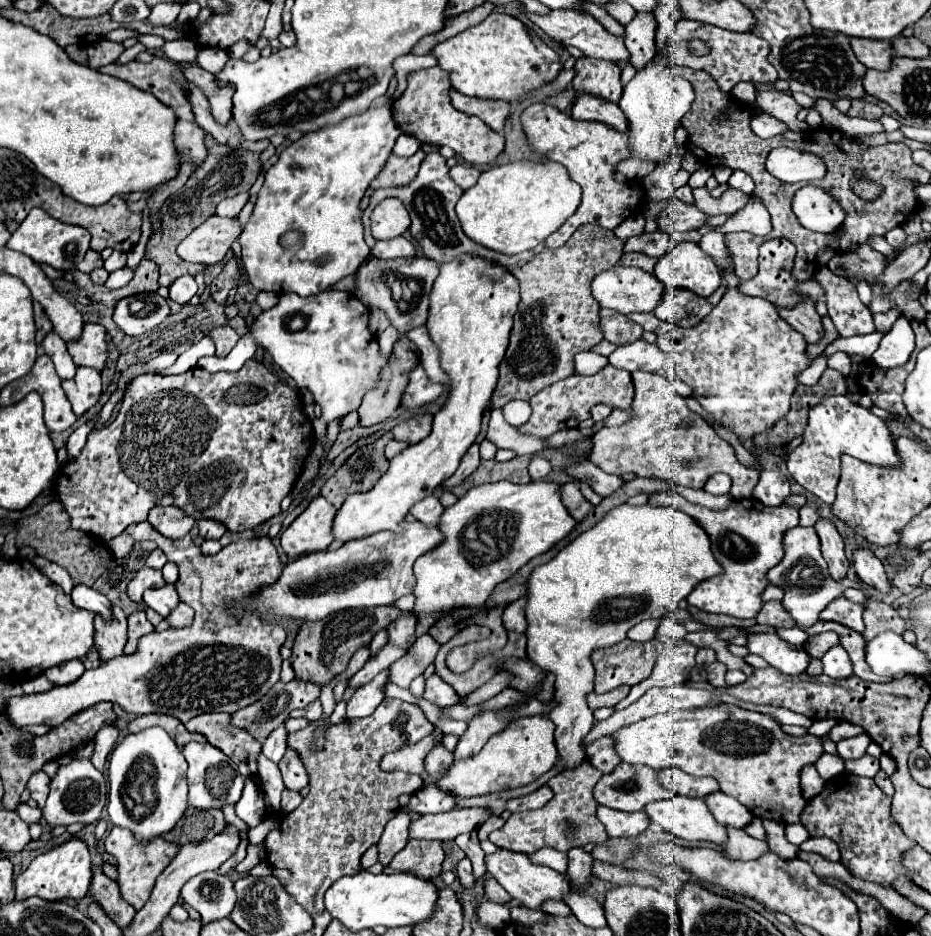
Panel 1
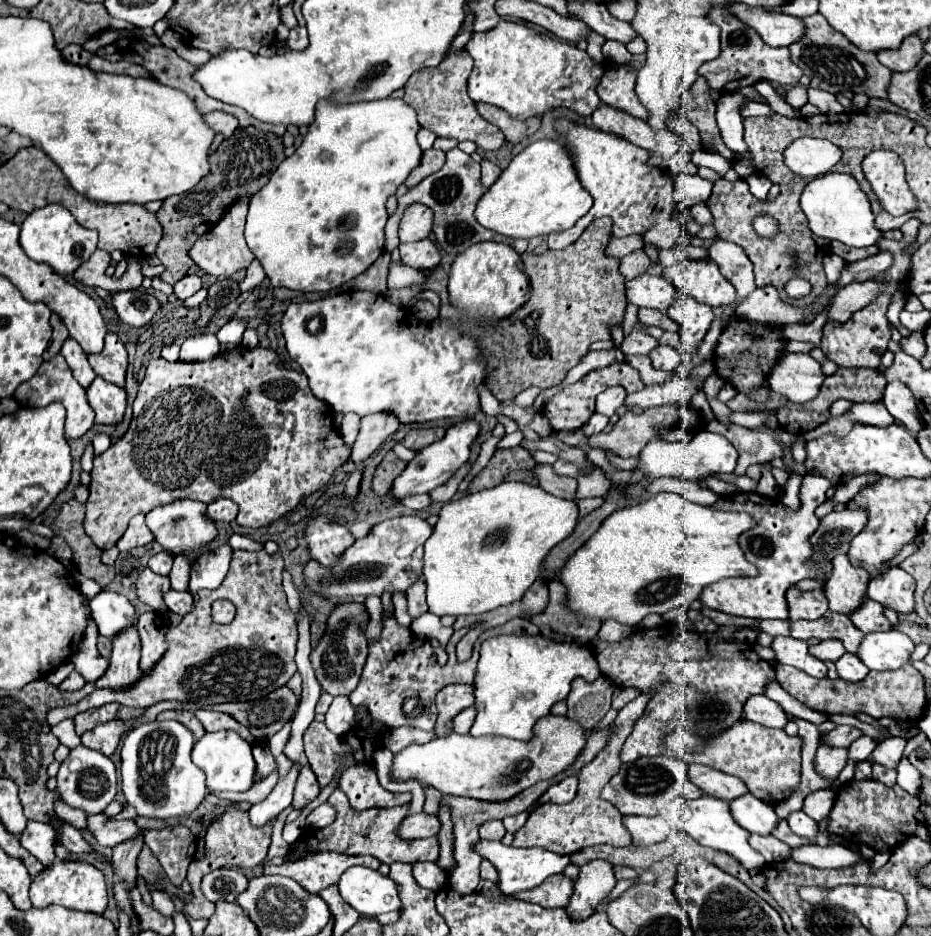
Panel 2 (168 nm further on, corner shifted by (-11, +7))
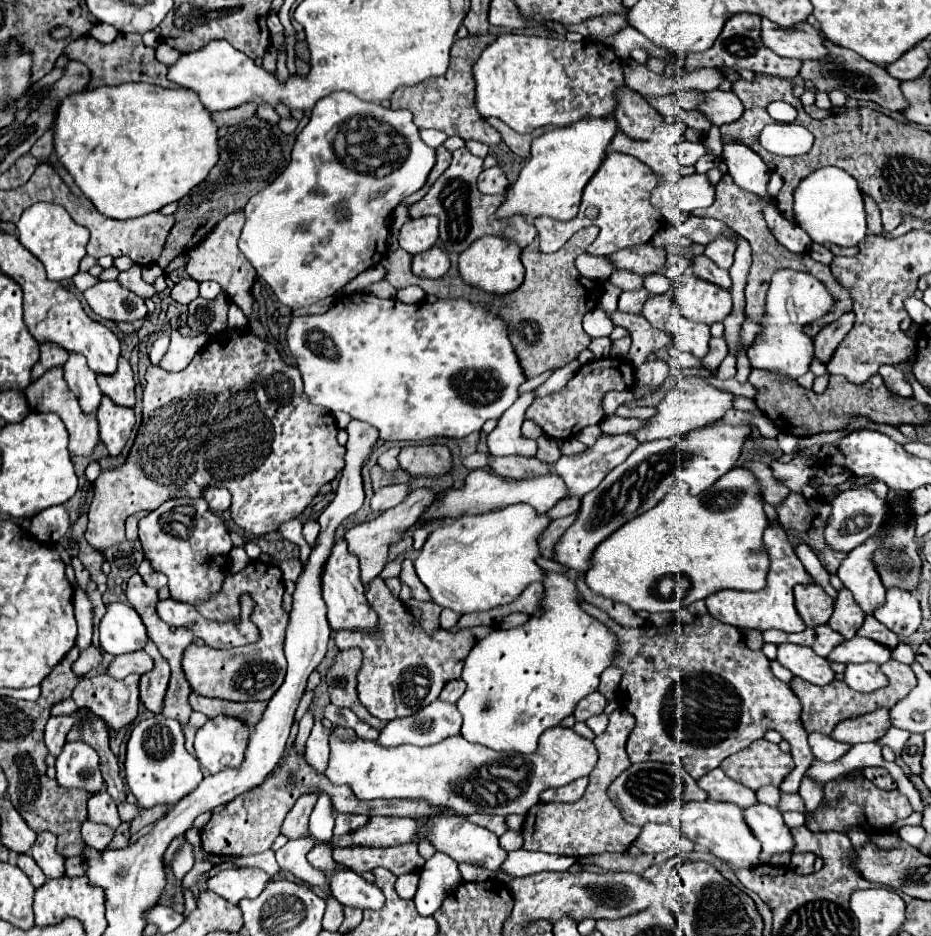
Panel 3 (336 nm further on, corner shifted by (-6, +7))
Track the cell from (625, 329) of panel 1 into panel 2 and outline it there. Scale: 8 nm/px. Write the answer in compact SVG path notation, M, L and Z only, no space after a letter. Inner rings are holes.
M636 322L634 328L630 330L630 334L624 336L620 350L628 356L628 354L648 354L652 348L656 348L658 342L646 332L646 326Z

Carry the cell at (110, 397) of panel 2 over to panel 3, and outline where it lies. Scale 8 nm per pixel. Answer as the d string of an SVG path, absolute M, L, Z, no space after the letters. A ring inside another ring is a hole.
M103 396L101 406L97 410L97 420L99 420L101 440L107 446L109 456L113 456L113 458L119 456L125 448L127 438L131 436L131 430L137 424L133 410L115 406L109 398Z

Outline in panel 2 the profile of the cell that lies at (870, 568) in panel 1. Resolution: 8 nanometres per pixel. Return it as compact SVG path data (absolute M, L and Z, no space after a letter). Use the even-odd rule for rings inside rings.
M888 568L880 578L872 578L868 584L868 598L890 606L900 614L914 610L914 578L902 568Z

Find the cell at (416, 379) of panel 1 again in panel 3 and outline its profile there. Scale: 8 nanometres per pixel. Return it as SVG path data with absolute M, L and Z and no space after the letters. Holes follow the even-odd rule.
M361 294L361 304L341 298L321 316L293 318L287 344L297 358L305 394L311 402L331 412L347 412L351 418L375 426L385 442L465 438L481 430L487 420L499 420L519 398L519 386L527 380L503 318L467 298L439 298L433 304L405 304L397 298L383 300L373 294Z

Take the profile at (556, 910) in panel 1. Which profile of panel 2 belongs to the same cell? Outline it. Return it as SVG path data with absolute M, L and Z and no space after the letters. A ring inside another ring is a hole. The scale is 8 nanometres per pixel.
M556 874L556 878L548 878L544 886L538 886L536 890L526 890L514 894L516 898L524 902L534 902L540 904L542 908L558 908L558 906L568 906L572 898L572 880L568 880L564 874Z

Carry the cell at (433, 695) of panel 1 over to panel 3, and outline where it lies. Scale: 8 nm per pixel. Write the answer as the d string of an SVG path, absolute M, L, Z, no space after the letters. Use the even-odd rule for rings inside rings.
M457 678L457 680L451 680L451 682L445 684L445 688L443 688L439 698L453 704L453 702L457 702L463 696L463 692L465 692L465 682L461 678Z

